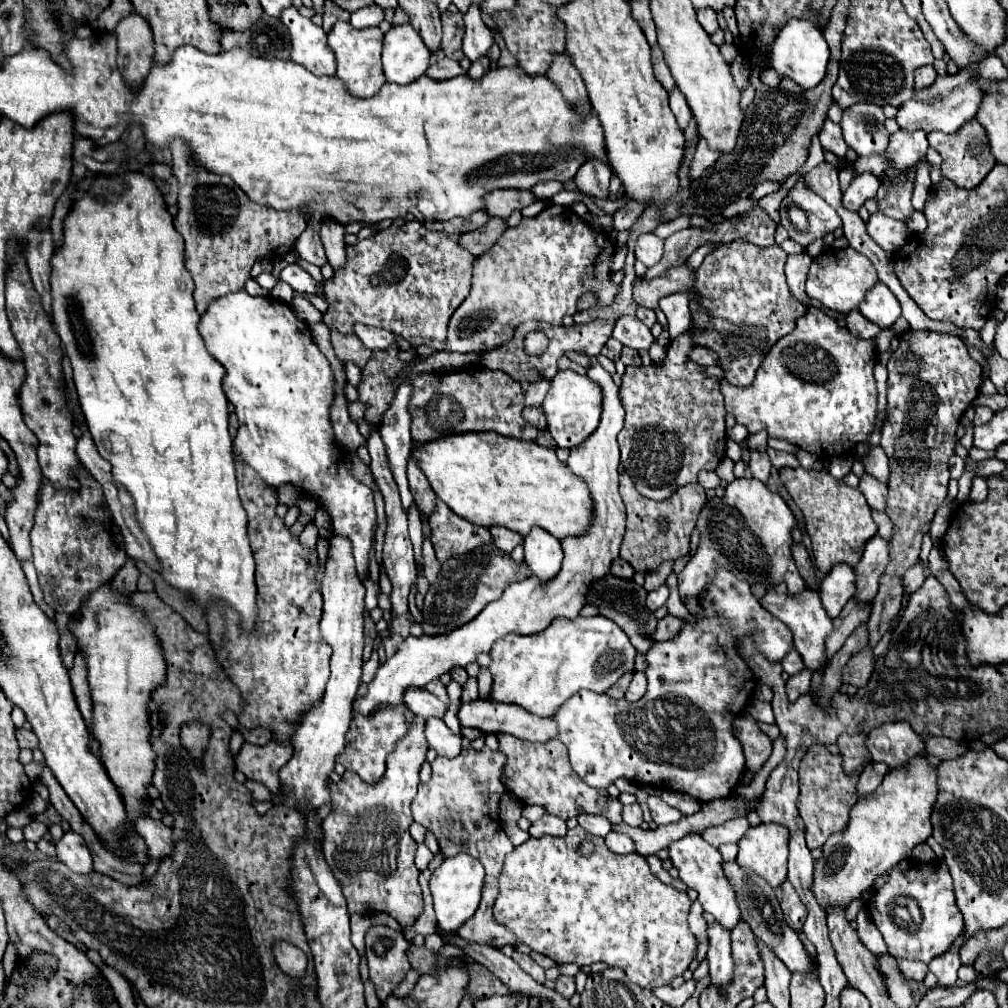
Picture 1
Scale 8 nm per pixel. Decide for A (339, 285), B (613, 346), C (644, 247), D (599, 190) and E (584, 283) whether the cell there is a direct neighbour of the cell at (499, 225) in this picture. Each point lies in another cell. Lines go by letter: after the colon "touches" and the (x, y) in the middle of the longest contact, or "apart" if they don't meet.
A: touches (464, 248)
B: apart
C: apart
D: apart
E: touches (493, 245)

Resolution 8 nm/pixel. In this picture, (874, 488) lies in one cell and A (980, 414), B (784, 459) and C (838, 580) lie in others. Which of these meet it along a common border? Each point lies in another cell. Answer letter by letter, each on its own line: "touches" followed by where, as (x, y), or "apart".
A: apart
B: apart
C: apart

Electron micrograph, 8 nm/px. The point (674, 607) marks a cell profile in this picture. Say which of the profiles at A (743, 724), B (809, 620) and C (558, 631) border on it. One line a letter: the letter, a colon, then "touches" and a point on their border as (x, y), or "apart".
A: apart
B: apart
C: apart

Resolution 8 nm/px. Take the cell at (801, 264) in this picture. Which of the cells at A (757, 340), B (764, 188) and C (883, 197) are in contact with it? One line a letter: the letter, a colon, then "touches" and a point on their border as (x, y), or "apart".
A: touches (787, 283)
B: apart
C: apart

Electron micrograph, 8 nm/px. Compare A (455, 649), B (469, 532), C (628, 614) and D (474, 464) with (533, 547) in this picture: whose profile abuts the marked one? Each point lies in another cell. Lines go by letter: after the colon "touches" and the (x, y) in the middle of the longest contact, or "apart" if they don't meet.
A: touches (557, 573)
B: apart
C: apart
D: touches (545, 530)

